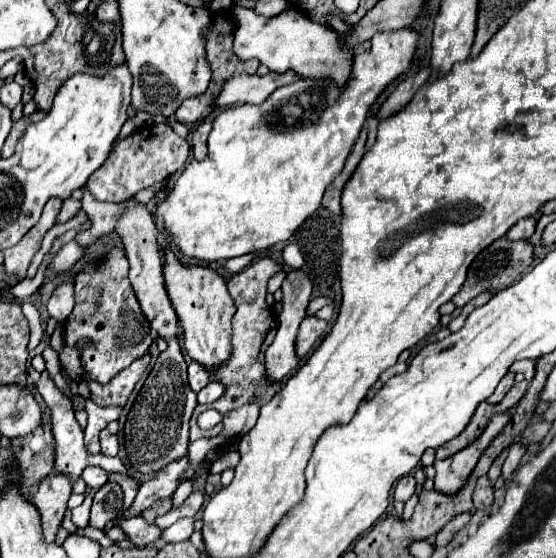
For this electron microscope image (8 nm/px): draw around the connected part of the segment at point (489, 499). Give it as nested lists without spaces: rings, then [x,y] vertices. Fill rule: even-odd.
[[[479,477],[473,491],[473,505],[475,509],[489,509],[491,503],[493,503],[493,485],[487,477]]]

